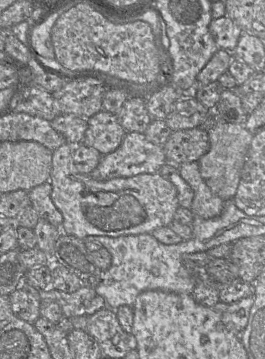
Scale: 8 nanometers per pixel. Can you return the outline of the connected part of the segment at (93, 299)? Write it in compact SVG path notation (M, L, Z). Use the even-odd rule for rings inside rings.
M84 286L73 293L48 288L42 290L39 297L41 300L56 302L66 318L91 316L98 310L107 307L105 299L95 289Z

